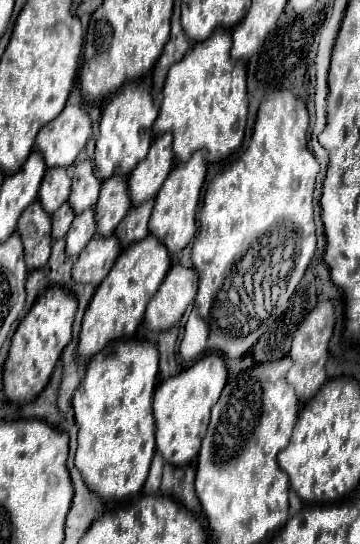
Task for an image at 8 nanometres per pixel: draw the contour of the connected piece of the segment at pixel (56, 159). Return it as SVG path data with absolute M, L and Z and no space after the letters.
M67 104L63 112L43 126L35 148L43 154L47 168L71 166L91 136L91 118L81 104Z

